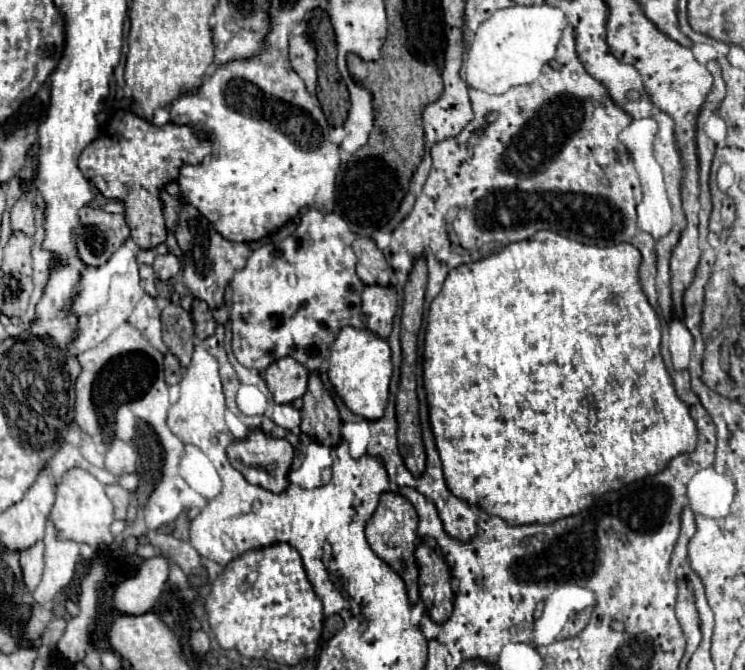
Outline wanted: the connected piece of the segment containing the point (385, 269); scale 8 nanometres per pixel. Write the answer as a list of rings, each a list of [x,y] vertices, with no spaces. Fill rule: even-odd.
[[[356,238],[352,248],[358,258],[356,272],[364,284],[386,284],[388,286],[392,282],[394,270],[372,238]]]

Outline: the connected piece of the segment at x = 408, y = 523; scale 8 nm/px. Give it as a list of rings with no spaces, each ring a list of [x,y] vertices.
[[[384,492],[380,498],[380,504],[374,512],[374,520],[368,522],[366,526],[366,540],[372,546],[372,550],[384,560],[388,562],[406,582],[406,590],[408,590],[408,598],[412,604],[418,602],[418,564],[414,558],[414,548],[416,548],[416,532],[418,528],[418,516],[414,506],[400,494],[394,492]]]

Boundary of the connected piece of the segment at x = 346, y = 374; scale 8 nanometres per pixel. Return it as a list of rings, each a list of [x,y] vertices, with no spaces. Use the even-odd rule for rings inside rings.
[[[342,328],[336,342],[330,348],[328,378],[344,404],[366,420],[378,420],[384,414],[388,402],[388,384],[392,376],[392,352],[384,338],[362,328]]]

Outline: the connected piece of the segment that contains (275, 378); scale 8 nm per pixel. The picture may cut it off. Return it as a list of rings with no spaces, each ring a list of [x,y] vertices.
[[[286,356],[266,368],[264,380],[278,404],[292,404],[306,392],[308,370],[298,360]]]

